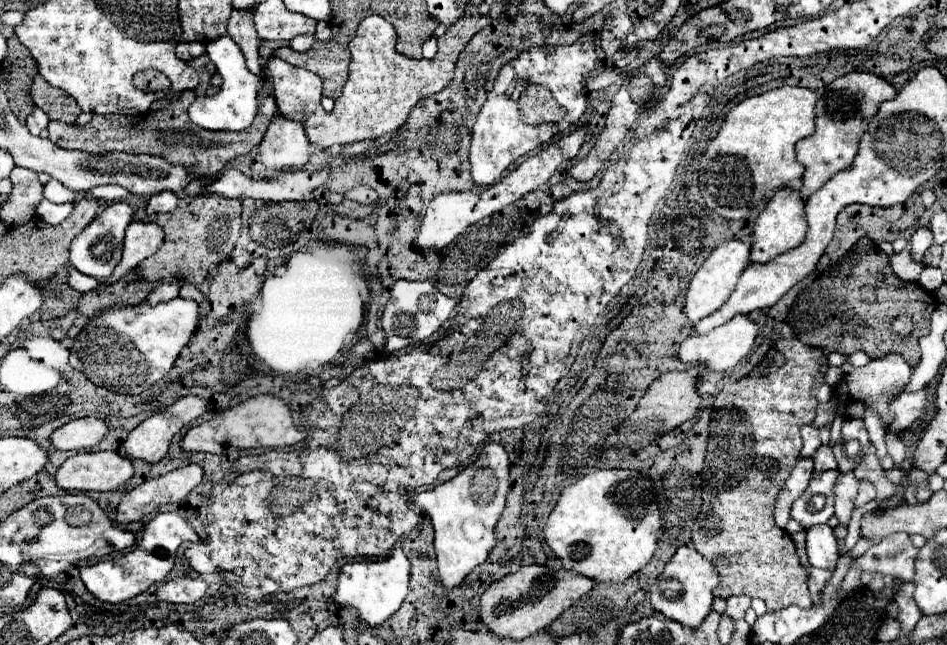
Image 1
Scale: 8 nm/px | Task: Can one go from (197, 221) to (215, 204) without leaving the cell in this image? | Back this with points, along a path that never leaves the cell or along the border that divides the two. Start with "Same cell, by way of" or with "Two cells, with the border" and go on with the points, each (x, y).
Same cell, by way of (206, 208)

